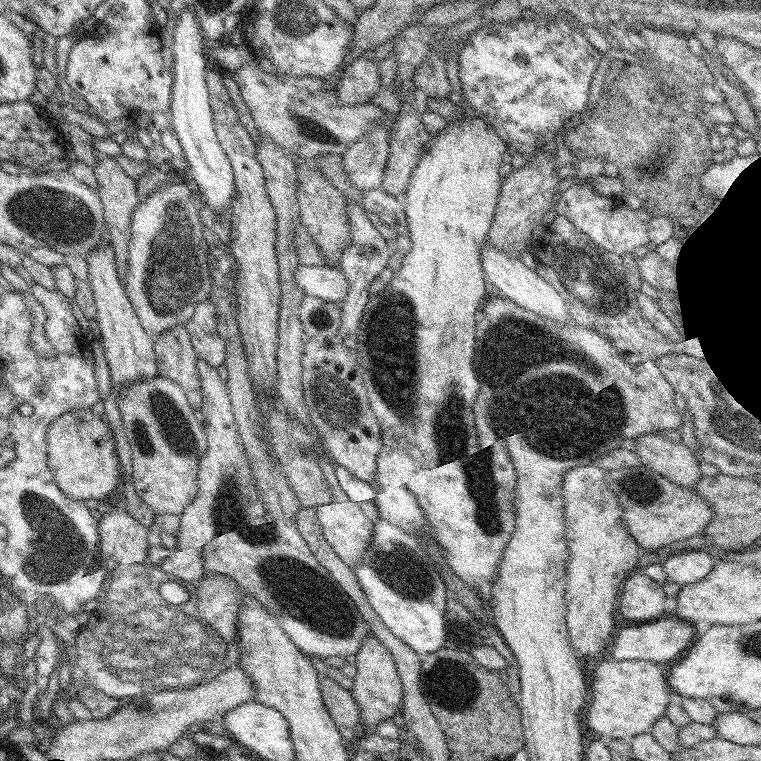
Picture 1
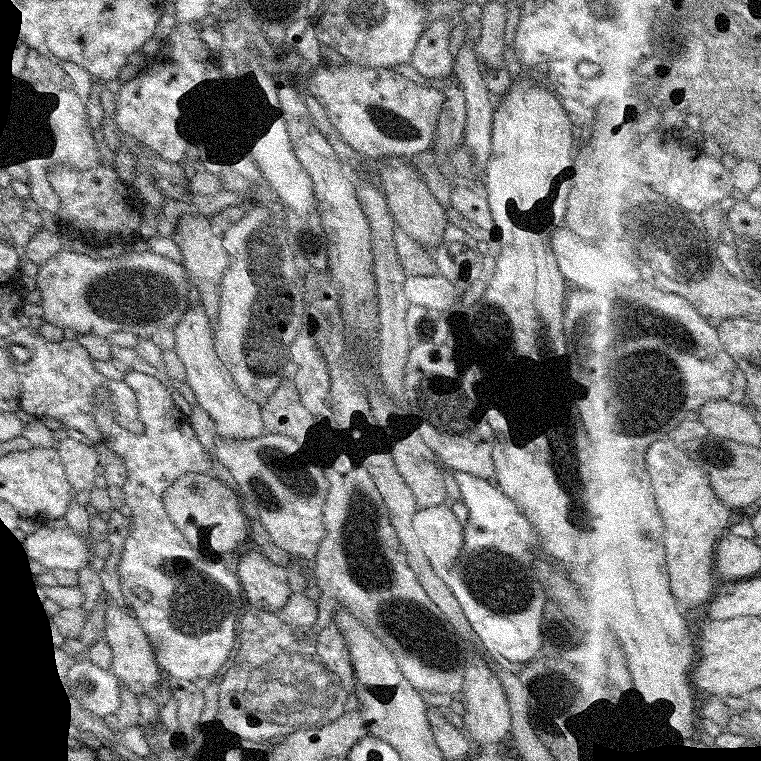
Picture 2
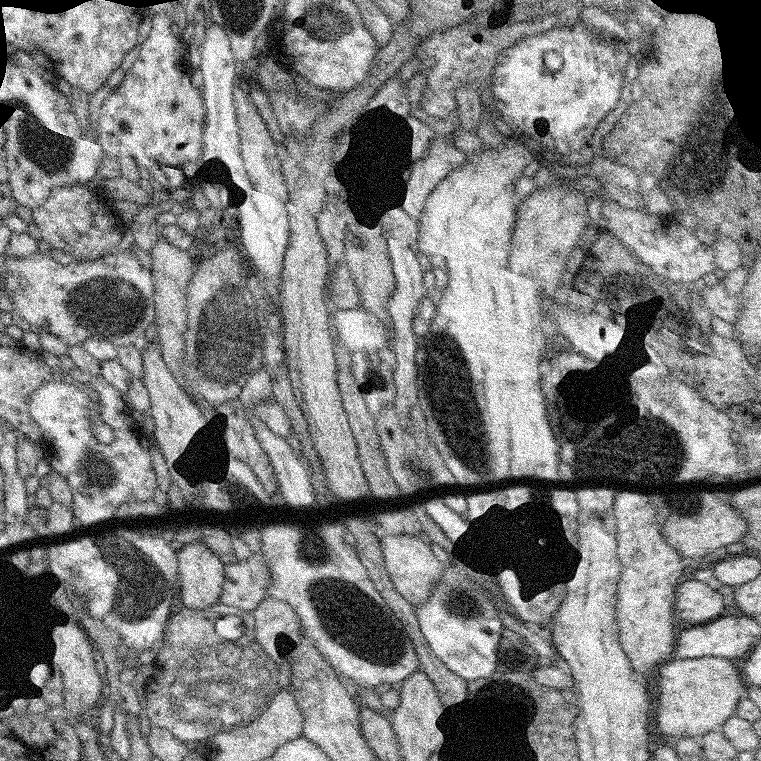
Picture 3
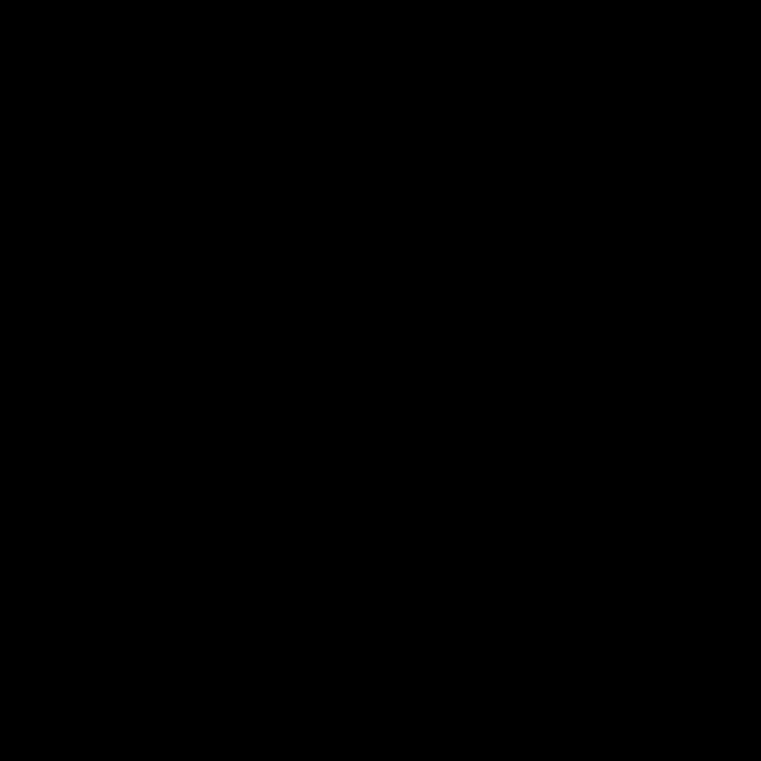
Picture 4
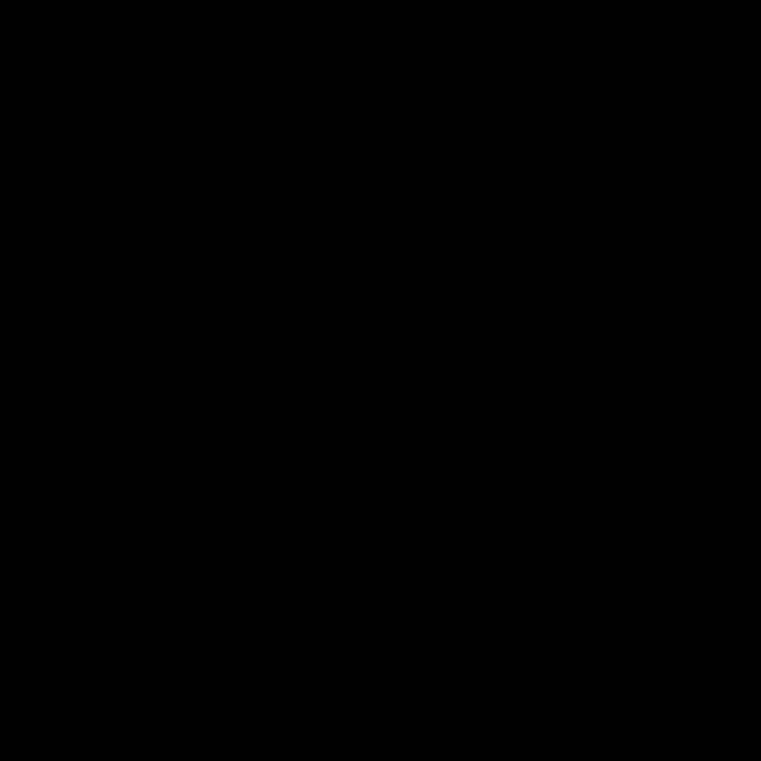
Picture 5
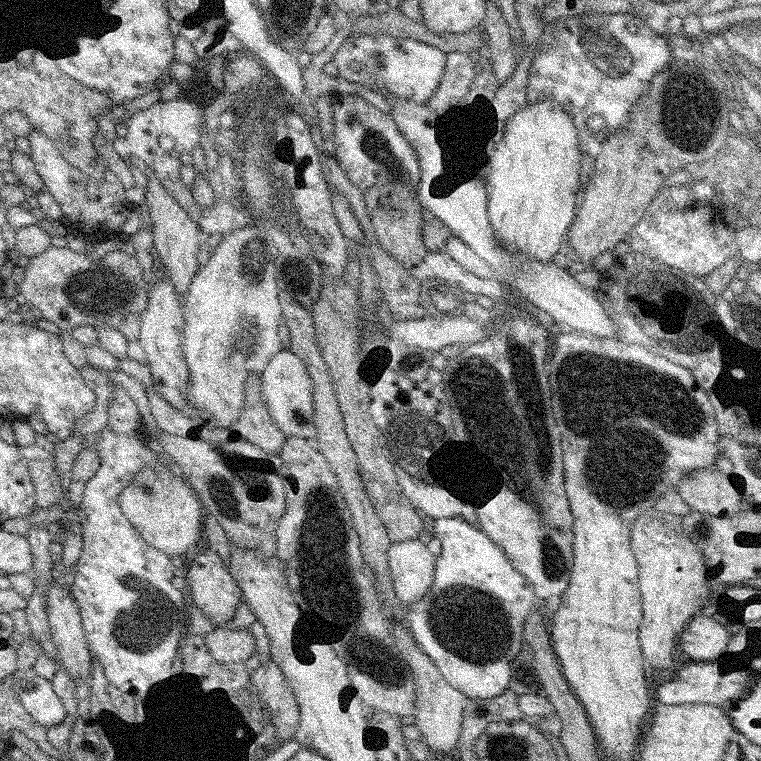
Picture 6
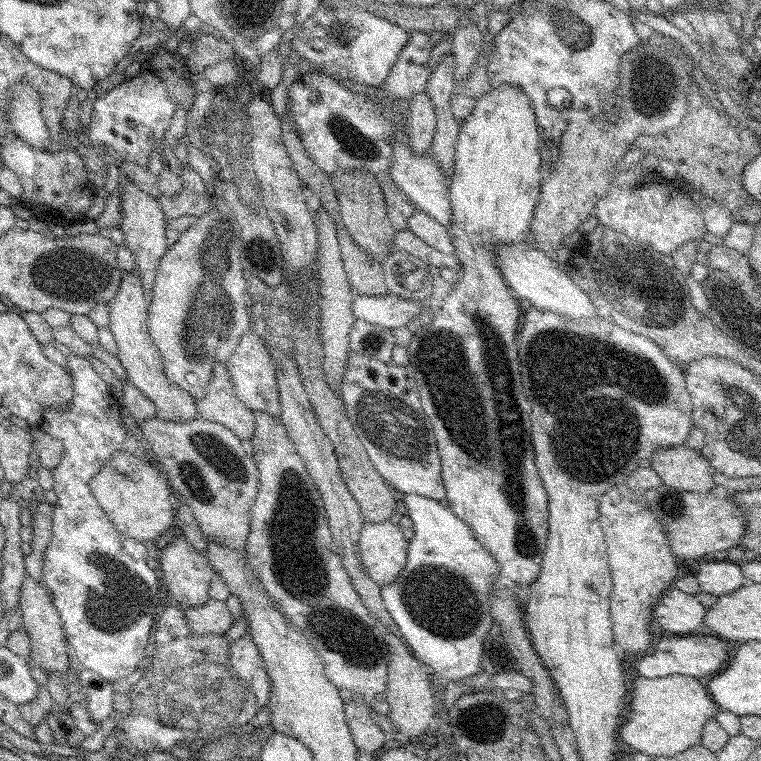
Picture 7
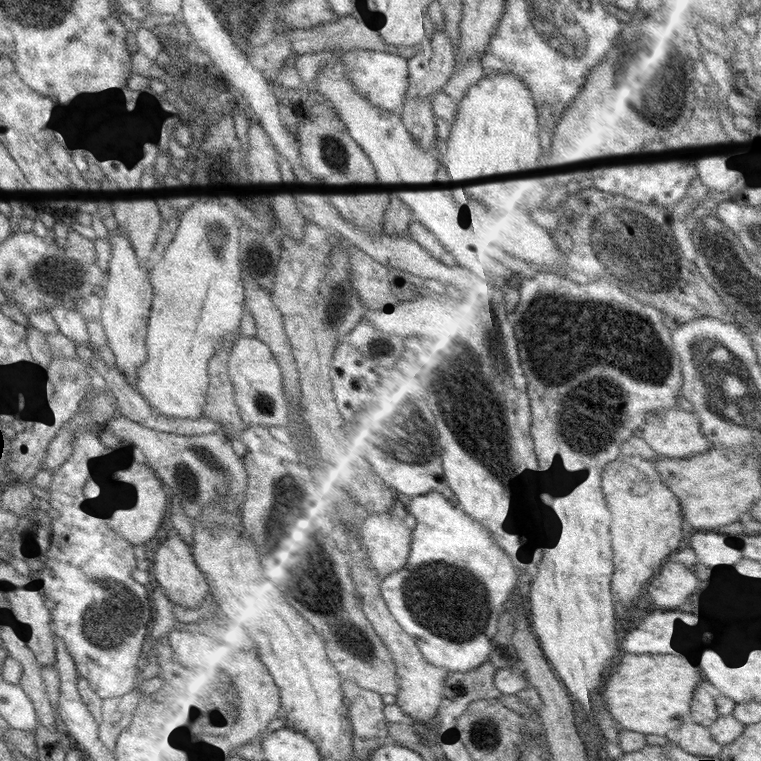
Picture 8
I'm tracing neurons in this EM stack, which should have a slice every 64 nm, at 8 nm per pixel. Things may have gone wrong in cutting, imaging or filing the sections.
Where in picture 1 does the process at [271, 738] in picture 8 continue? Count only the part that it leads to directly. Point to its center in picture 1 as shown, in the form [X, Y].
[257, 727]

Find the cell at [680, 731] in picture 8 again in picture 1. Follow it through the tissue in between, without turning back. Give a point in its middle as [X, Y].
[645, 748]

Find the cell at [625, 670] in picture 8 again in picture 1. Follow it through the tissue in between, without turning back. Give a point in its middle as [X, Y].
[627, 699]

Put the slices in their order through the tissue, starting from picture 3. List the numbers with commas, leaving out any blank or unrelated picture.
3, 1, 2, 7, 6, 8

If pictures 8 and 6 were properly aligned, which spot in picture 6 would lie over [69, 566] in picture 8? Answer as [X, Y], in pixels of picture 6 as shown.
[101, 570]

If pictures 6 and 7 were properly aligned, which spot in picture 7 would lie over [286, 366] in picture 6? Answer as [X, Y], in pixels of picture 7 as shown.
[253, 345]

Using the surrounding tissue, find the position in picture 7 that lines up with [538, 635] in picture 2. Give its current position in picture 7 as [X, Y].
[479, 659]

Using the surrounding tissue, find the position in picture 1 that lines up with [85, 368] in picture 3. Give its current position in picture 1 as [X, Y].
[39, 277]

